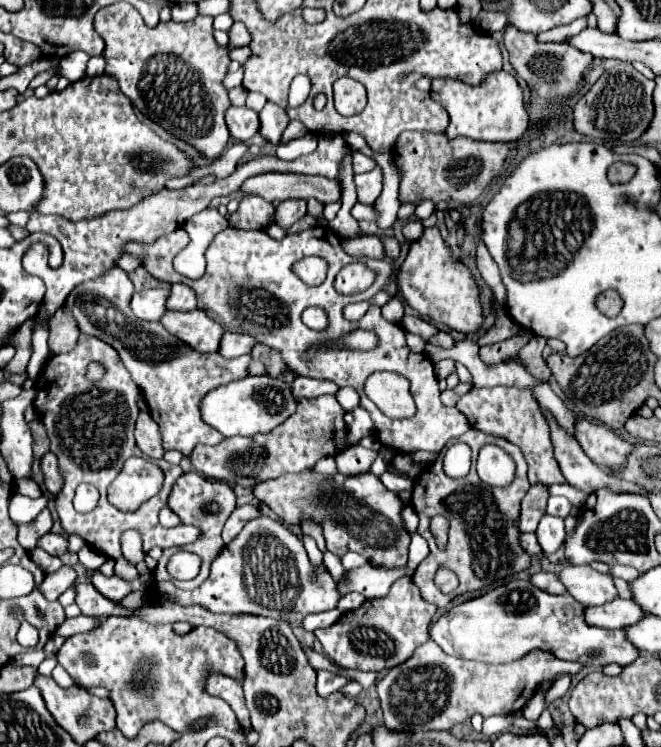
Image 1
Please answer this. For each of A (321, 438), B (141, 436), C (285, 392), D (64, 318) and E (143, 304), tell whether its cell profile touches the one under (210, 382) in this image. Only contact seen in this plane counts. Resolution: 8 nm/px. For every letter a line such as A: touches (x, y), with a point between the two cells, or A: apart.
A: touches (207, 445)
B: touches (157, 427)
C: touches (206, 396)
D: touches (74, 317)
E: touches (135, 314)

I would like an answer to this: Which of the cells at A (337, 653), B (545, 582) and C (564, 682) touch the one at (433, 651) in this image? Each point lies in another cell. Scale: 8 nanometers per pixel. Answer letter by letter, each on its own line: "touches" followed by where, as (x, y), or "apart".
A: touches (407, 658)
B: apart
C: touches (563, 674)

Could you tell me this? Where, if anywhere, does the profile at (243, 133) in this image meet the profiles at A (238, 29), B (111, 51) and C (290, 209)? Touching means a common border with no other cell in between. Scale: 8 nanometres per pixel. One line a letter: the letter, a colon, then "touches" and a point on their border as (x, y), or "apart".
A: apart
B: touches (226, 123)
C: apart

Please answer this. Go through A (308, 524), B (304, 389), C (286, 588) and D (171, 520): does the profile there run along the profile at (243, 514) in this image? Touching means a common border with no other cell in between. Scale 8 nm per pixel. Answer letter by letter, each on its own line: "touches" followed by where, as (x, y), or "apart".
A: apart
B: apart
C: touches (241, 528)
D: apart

